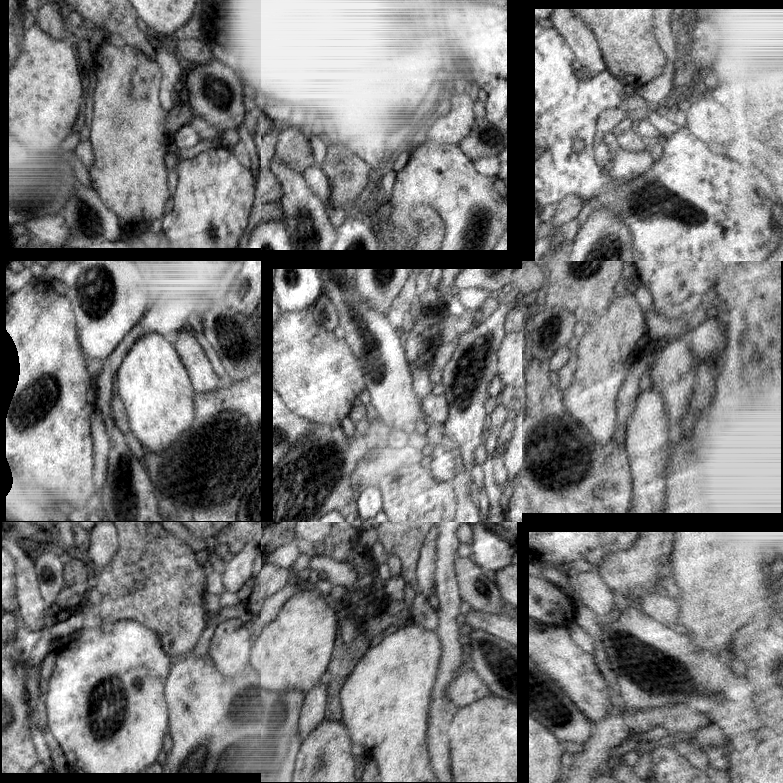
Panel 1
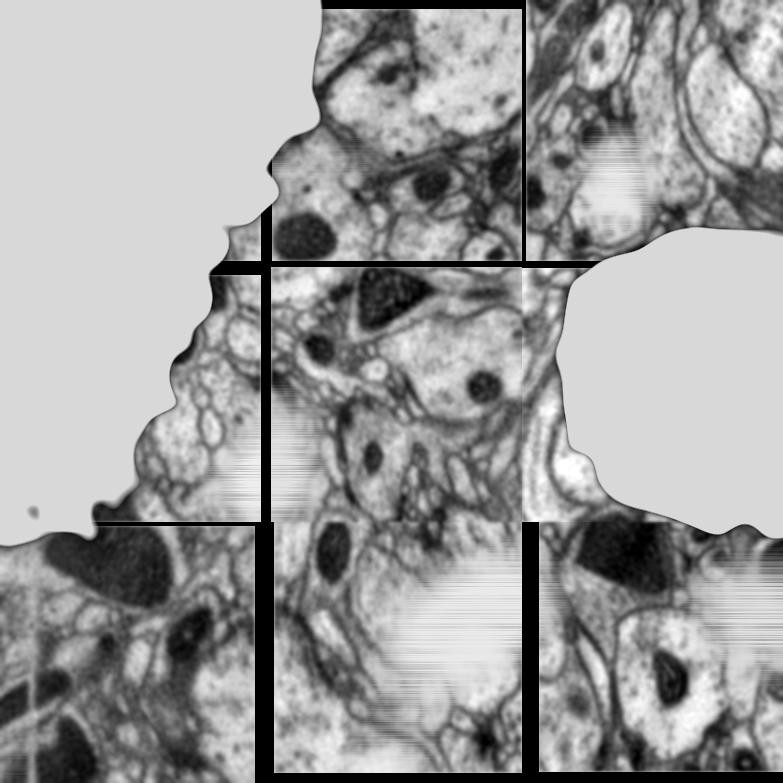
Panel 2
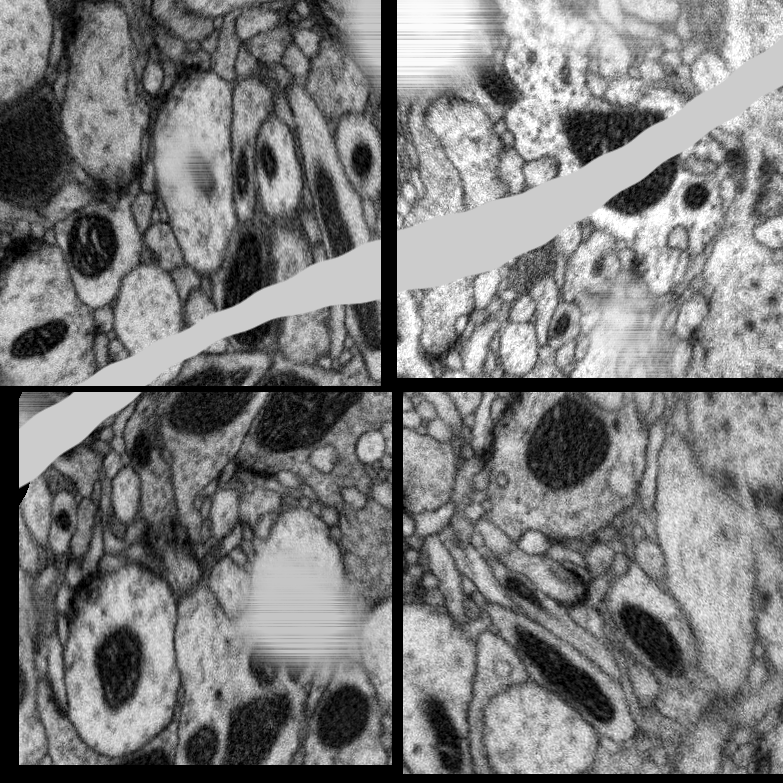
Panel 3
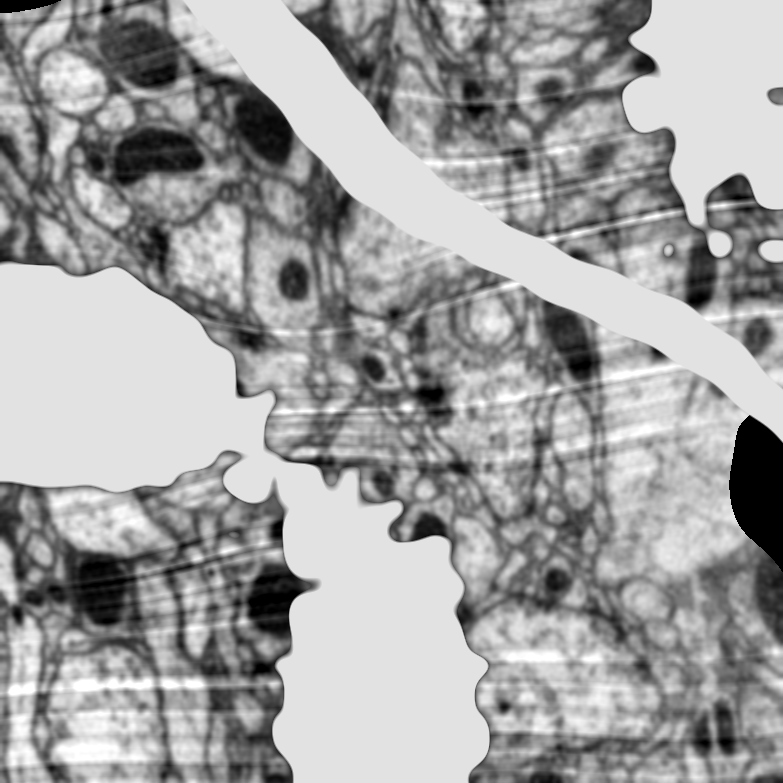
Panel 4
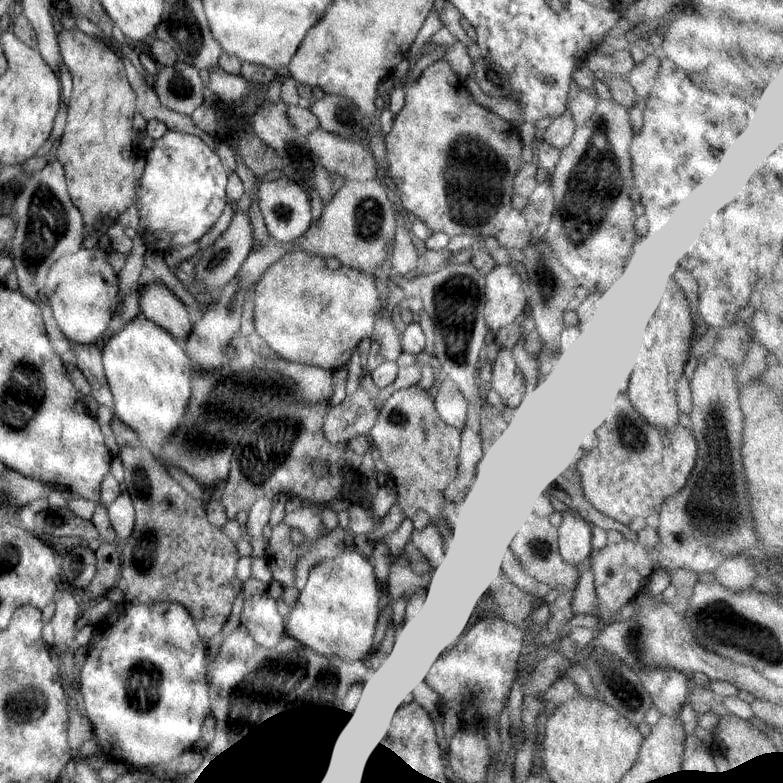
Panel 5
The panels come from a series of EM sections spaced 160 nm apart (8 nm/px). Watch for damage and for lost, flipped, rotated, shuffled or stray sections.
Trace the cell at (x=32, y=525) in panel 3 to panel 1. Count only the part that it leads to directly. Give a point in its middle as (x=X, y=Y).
(x=31, y=605)

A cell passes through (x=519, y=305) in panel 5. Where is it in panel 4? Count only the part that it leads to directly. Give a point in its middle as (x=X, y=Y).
(x=489, y=319)

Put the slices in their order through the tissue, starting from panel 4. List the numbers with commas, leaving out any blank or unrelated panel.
4, 2, 5, 1, 3

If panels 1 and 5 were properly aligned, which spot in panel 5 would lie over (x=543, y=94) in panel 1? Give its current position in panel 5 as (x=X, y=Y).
(x=505, y=12)

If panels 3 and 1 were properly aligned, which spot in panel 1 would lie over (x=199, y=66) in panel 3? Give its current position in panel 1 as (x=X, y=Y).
(x=232, y=154)

